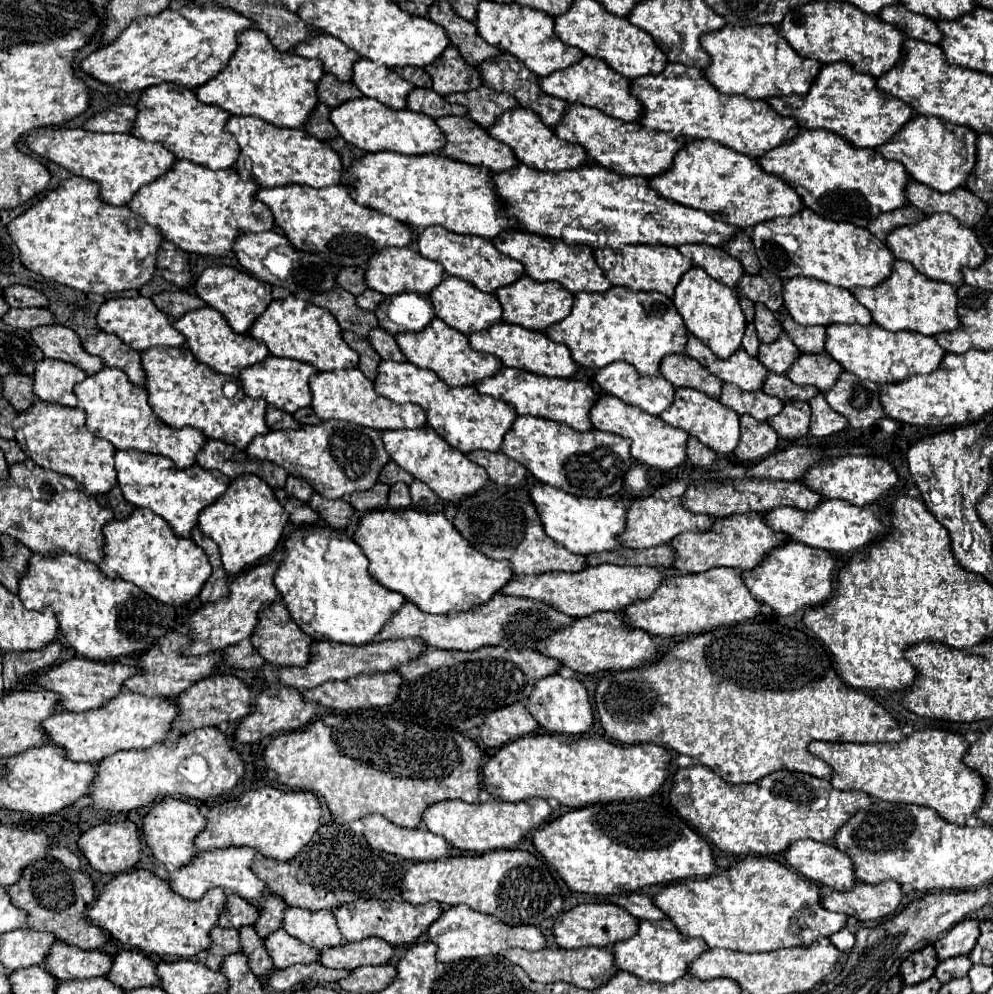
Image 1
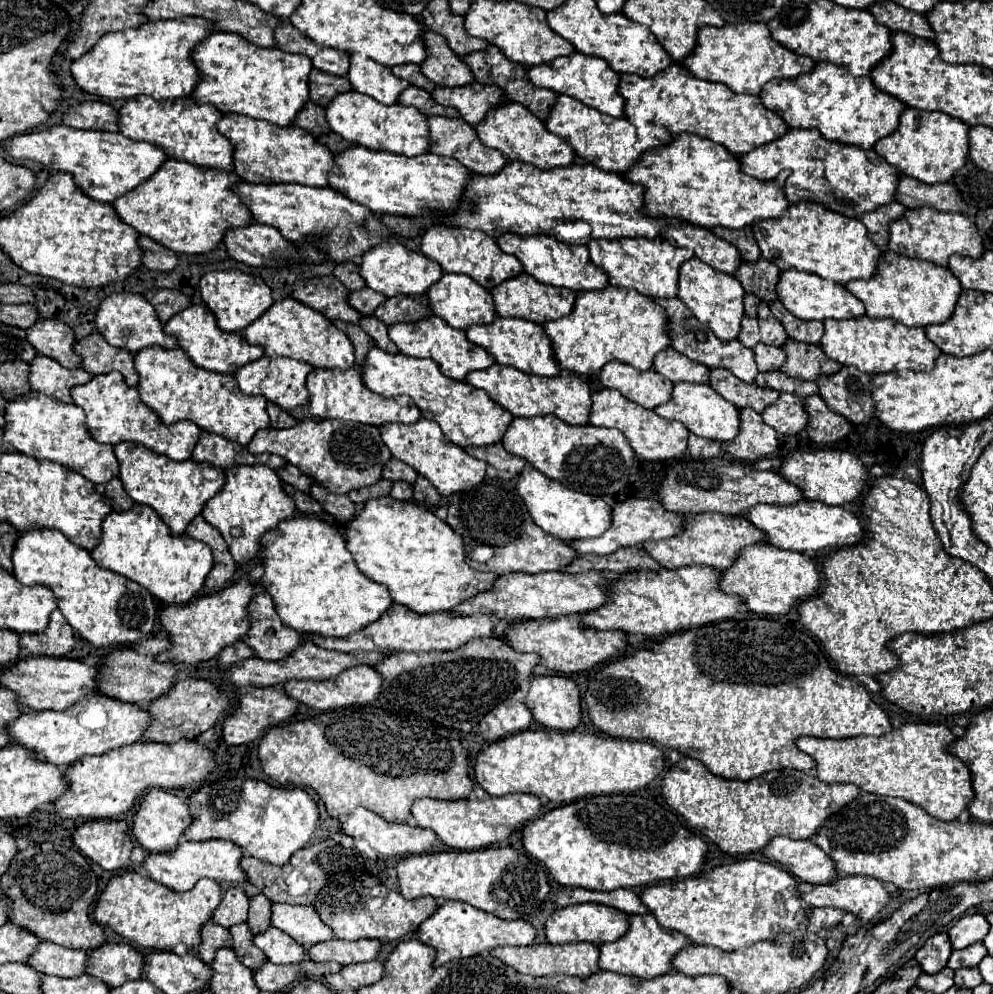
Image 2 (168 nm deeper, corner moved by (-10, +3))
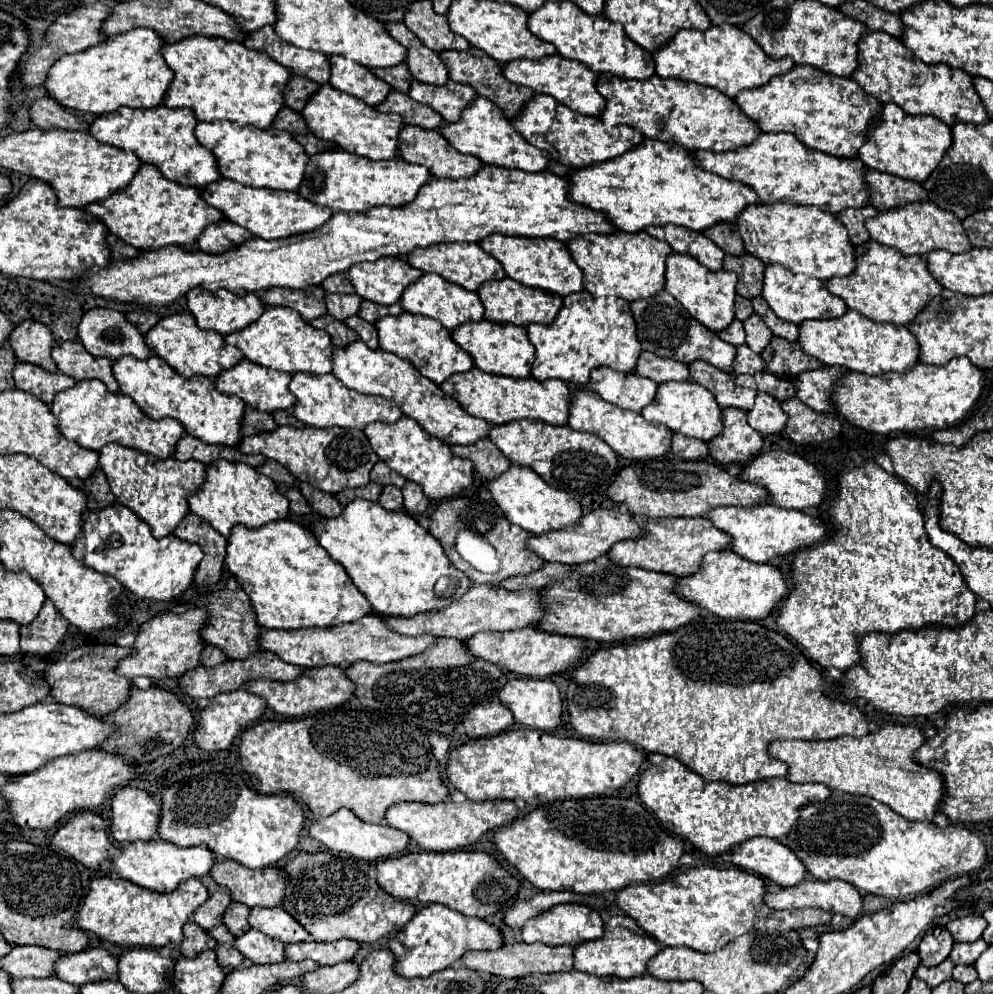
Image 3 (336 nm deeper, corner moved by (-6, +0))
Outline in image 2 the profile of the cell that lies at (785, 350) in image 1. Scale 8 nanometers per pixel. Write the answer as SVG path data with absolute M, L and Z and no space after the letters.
M758 344L754 348L756 354L756 364L760 372L768 370L780 370L780 366L786 362L786 354L782 352L780 346L768 346L768 344Z

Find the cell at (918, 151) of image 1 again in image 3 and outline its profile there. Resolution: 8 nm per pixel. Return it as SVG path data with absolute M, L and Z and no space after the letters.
M882 105L878 121L866 131L866 141L858 151L858 159L868 167L890 173L902 179L922 183L944 157L952 143L952 133L946 123L928 115L908 115L898 105Z

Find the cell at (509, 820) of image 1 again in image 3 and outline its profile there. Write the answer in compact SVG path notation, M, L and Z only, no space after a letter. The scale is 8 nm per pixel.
M442 801L438 805L426 805L426 803L398 803L392 805L384 821L404 831L412 841L418 843L424 851L456 851L466 845L476 843L486 831L494 831L502 825L508 825L518 815L518 809L512 801L464 801L464 803L452 803Z

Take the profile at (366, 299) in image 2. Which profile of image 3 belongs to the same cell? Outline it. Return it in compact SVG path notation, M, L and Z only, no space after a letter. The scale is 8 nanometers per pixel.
M324 293L324 301L326 301L328 315L332 315L334 319L340 319L340 321L356 315L358 307L362 303L362 299L358 295L332 295L332 293Z

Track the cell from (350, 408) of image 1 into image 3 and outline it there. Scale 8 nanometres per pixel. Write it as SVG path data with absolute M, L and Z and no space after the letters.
M294 373L292 381L288 385L290 393L296 397L294 405L294 417L310 427L352 427L352 429L364 429L368 423L374 421L386 421L394 423L402 417L402 411L396 407L396 403L374 397L374 395L362 395L346 385L342 385L332 373L330 375L312 375L312 373Z

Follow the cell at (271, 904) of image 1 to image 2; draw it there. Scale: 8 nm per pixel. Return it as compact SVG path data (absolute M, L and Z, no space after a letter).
M258 894L250 900L250 914L248 914L248 926L254 934L262 934L266 928L270 928L270 908L272 900L268 900L264 894Z

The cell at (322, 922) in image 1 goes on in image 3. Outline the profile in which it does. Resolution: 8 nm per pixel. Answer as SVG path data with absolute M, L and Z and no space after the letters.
M254 907L250 909L248 923L252 929L262 931L272 939L280 939L282 943L302 943L310 939L310 935L302 929L302 925L290 919L290 915L282 911L282 907L272 907L272 909Z

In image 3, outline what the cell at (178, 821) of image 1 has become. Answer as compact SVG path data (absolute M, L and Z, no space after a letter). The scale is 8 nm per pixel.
M126 785L110 801L110 833L122 845L136 839L152 839L158 829L158 819L160 805L138 787Z

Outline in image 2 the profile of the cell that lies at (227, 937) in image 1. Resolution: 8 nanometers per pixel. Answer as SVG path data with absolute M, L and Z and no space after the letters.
M210 920L202 928L202 944L198 946L200 960L204 960L206 964L214 962L218 948L230 948L230 930Z

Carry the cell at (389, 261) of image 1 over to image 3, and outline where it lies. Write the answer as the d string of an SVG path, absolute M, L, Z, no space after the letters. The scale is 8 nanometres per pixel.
M382 257L374 263L358 263L346 273L356 289L356 295L380 305L398 303L404 289L422 277L422 271L410 267L398 257Z

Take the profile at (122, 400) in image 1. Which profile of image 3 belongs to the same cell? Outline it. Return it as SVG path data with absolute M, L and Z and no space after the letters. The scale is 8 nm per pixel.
M82 379L72 389L58 393L50 411L56 415L58 429L66 439L76 441L78 445L92 451L100 451L100 447L106 443L120 443L142 453L152 453L158 459L166 459L172 457L176 441L184 435L184 427L178 421L154 421L146 417L130 397L110 393L98 379Z

